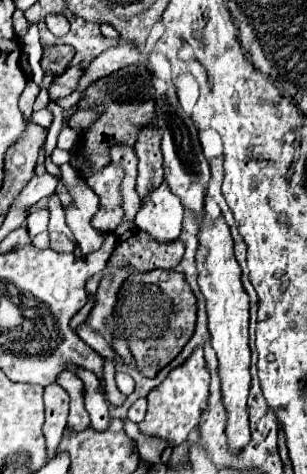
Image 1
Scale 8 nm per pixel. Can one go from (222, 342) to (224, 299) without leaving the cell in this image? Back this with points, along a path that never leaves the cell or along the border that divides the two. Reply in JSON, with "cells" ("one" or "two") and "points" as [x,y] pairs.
{"cells":"one","points":[[225,320]]}

